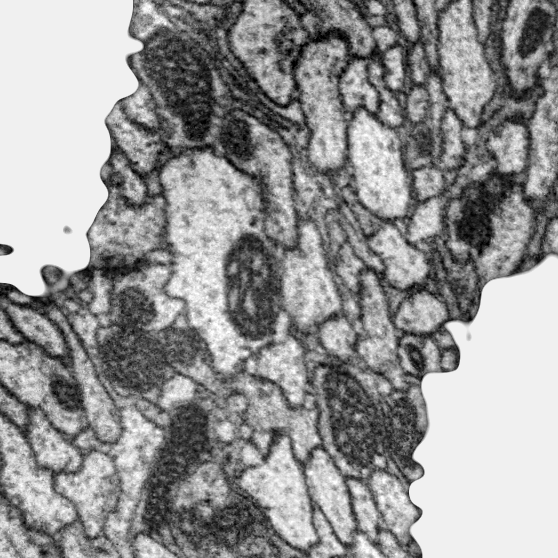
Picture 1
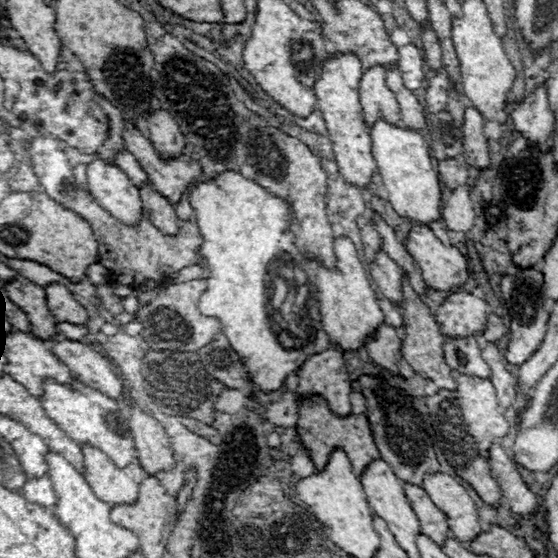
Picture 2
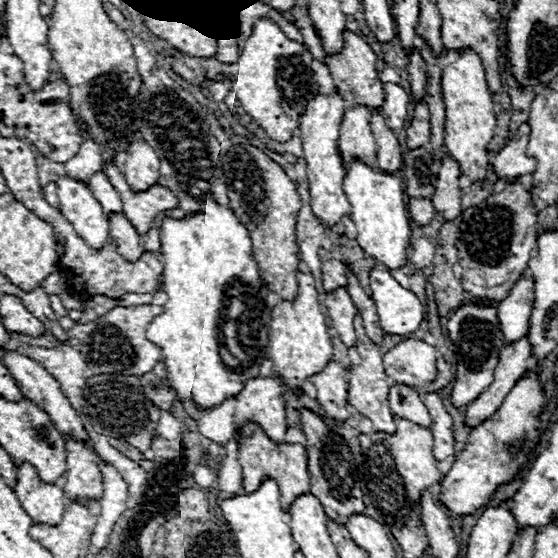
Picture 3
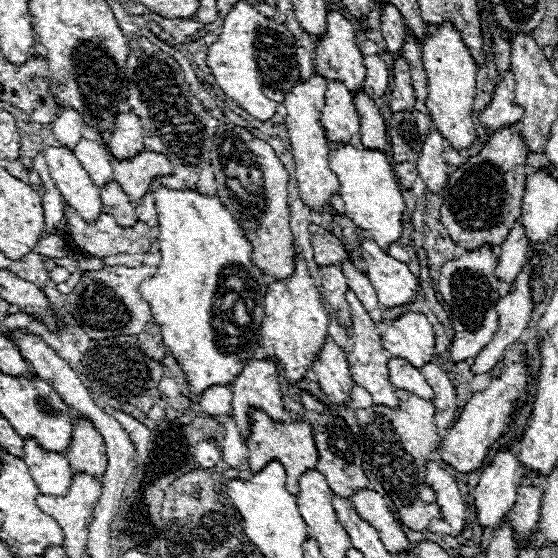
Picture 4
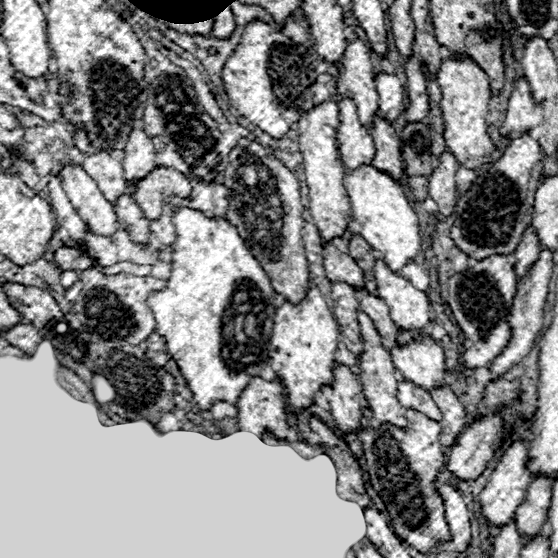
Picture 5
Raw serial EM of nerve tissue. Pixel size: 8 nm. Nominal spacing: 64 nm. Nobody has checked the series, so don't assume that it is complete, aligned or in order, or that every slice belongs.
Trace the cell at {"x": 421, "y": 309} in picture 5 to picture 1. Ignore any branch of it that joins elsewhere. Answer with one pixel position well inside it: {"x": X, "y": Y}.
{"x": 405, "y": 267}

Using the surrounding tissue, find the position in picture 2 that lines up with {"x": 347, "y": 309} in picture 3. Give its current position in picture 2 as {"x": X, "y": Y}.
{"x": 394, "y": 278}

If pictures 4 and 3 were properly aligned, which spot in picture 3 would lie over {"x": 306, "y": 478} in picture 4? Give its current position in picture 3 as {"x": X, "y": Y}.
{"x": 303, "y": 507}

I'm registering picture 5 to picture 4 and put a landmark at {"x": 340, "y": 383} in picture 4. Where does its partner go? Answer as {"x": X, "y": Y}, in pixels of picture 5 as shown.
{"x": 346, "y": 396}

